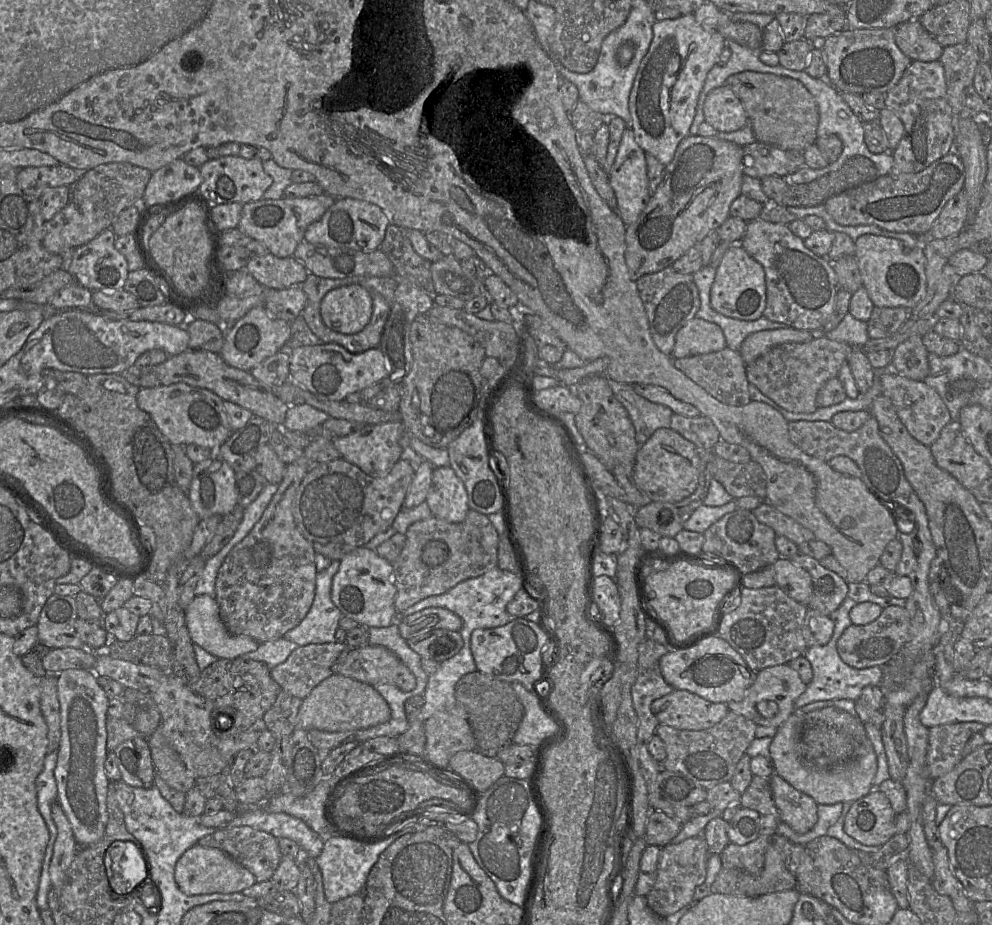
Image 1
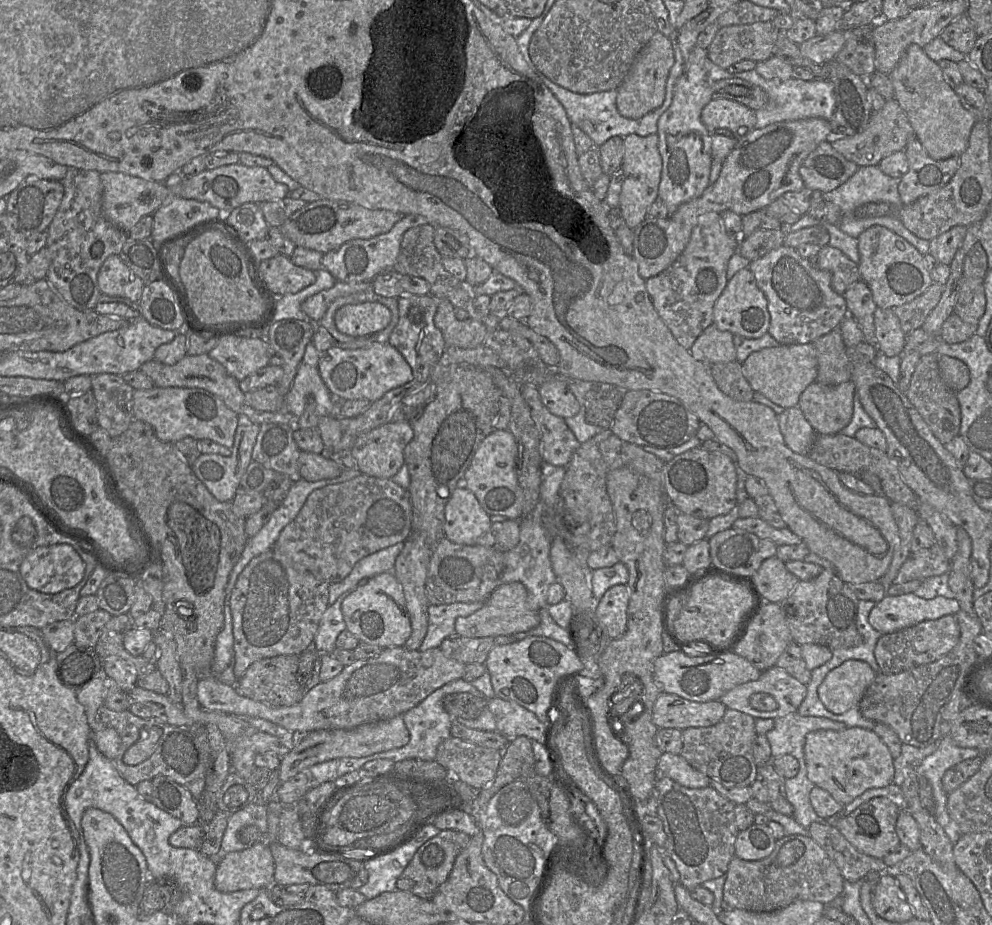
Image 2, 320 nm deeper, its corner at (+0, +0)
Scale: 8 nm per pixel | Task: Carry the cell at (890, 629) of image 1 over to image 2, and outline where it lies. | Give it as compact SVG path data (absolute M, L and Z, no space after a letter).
M946 615L936 620L919 622L893 633L882 634L876 643L874 655L882 674L897 674L938 660L957 645L959 636L956 619L953 615Z

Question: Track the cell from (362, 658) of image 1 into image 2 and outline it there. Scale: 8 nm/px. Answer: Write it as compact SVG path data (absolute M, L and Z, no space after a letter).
M405 646L384 648L383 652L373 658L356 660L347 665L333 679L321 682L306 691L301 702L294 706L275 706L262 703L240 695L234 686L229 686L208 676L197 683L197 698L203 709L223 712L228 715L245 715L258 717L278 724L295 735L306 734L318 730L353 729L363 724L391 719L403 715L417 706L432 692L443 685L462 679L466 664L446 657L439 647L425 651L409 650Z

